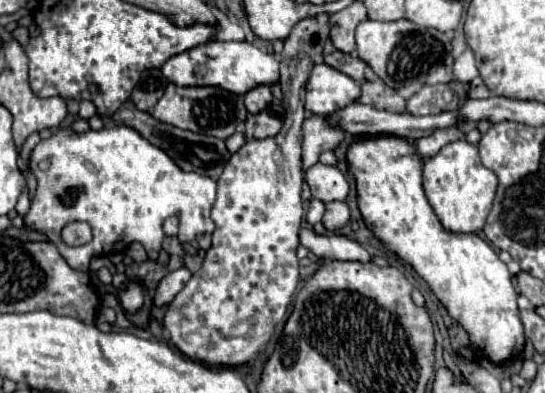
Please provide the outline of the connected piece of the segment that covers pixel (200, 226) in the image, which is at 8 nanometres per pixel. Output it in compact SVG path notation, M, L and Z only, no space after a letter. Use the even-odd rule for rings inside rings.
M109 126L83 134L77 134L71 128L59 128L51 138L41 140L31 150L29 170L37 178L37 190L31 200L29 212L23 216L25 226L29 230L45 234L61 250L61 256L69 262L69 266L81 272L89 270L89 260L93 256L123 252L131 242L141 242L147 250L147 256L151 260L157 260L165 236L163 222L173 214L179 216L178 238L181 243L194 241L199 234L211 234L215 230L215 224L209 216L215 202L215 180L201 174L183 172L163 150L145 142L145 138L141 138L141 134L129 126ZM75 220L87 222L93 230L93 240L79 248L71 248L61 240L63 226Z

